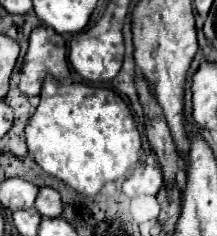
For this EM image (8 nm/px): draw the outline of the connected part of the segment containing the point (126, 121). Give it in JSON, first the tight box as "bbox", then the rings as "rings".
{"bbox":[26,78,142,196],"rings":[[[48,78],[42,86],[40,104],[26,126],[26,144],[28,154],[46,174],[60,178],[84,196],[96,196],[106,182],[126,178],[138,164],[142,148],[140,132],[136,130],[132,112],[116,92],[92,88],[88,84],[60,84],[54,78]]]}

